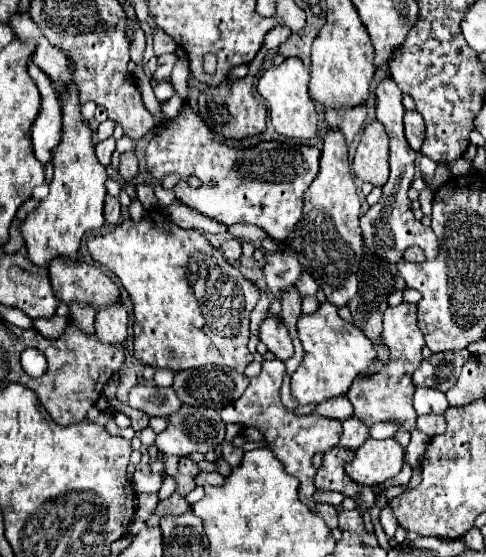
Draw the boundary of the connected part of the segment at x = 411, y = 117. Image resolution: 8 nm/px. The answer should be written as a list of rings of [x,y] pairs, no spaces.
[[[417,110],[405,112],[405,136],[407,136],[409,146],[419,152],[425,140],[425,124],[423,124],[423,116],[419,116]]]

